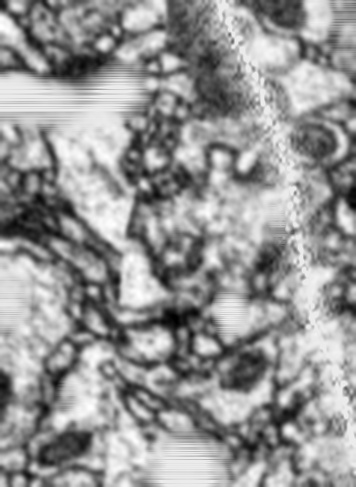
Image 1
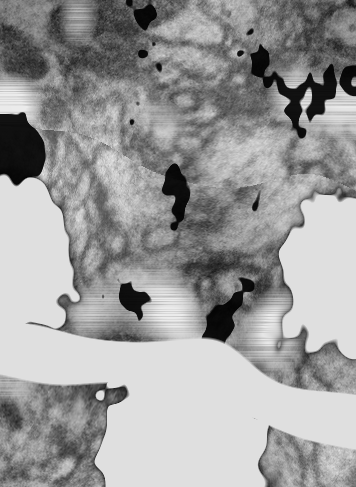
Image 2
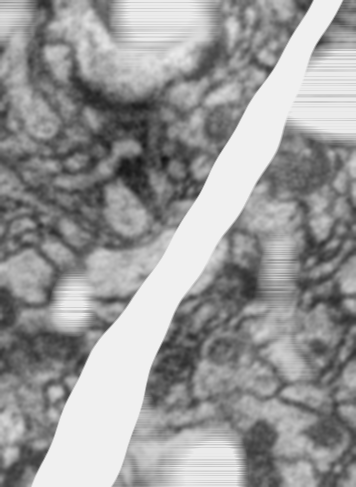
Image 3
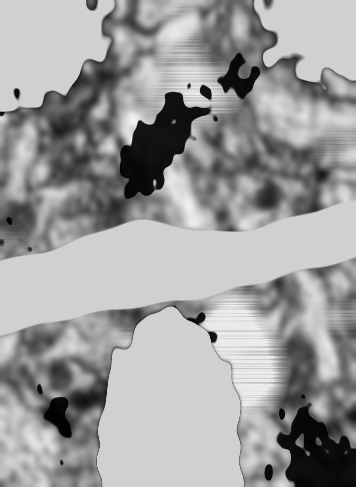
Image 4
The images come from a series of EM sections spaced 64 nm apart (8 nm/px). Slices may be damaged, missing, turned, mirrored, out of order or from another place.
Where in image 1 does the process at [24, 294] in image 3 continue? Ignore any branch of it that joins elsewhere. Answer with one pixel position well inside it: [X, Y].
[31, 156]

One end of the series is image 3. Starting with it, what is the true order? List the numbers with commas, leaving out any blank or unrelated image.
3, 4, 2, 1

